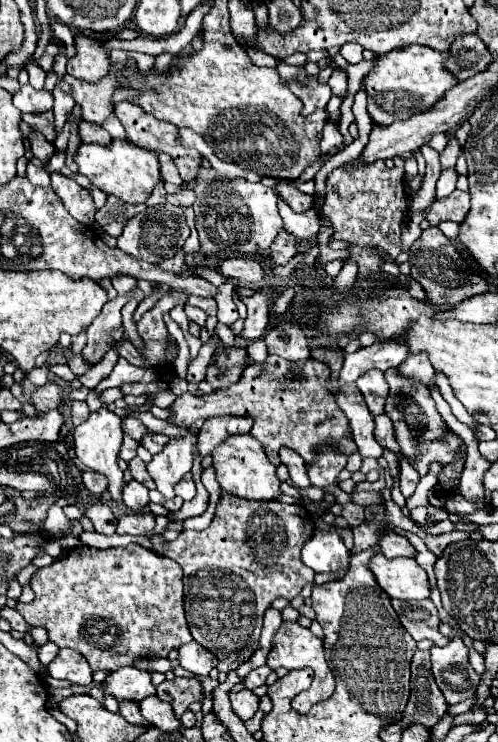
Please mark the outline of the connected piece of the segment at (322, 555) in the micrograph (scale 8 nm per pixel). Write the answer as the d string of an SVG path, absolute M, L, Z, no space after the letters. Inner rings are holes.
M316 528L316 534L312 534L312 538L304 544L302 562L316 574L340 572L350 562L350 550L344 546L342 536L334 528Z

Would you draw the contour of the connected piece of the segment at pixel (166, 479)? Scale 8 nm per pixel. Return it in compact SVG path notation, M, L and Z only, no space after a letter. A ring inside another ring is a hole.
M188 434L182 440L172 438L168 446L164 446L164 450L156 454L148 464L148 474L152 476L152 480L156 482L156 490L162 492L164 498L174 498L174 486L186 472L190 472L194 440L194 434Z

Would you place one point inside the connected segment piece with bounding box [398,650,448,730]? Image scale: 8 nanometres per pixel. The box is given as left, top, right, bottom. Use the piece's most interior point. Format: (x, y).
(426, 705)

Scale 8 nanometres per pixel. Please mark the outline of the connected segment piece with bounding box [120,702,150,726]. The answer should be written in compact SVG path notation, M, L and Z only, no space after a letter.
M122 702L122 704L120 704L120 714L122 714L128 722L134 722L134 726L150 726L150 724L144 722L144 718L140 716L140 710L138 710L138 704L136 704L136 702Z

